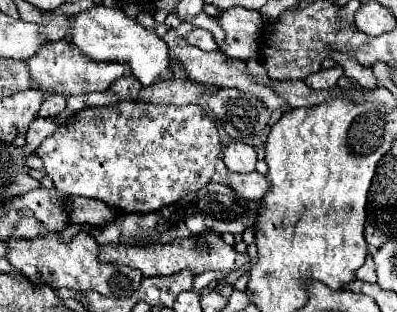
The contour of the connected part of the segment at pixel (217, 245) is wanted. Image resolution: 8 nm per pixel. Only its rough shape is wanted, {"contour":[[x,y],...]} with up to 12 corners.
{"contour":[[217,233],[165,245],[101,245],[99,259],[145,277],[237,271],[249,255]]}

